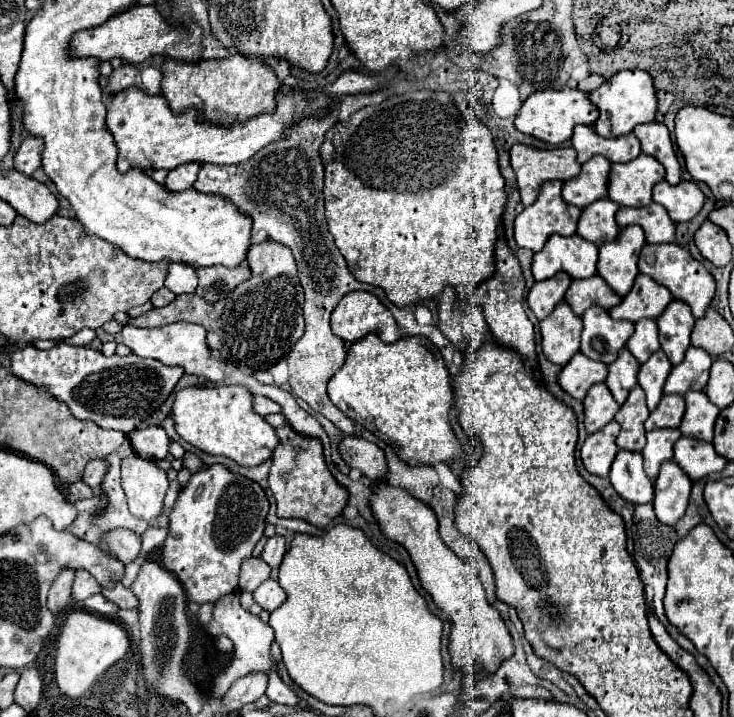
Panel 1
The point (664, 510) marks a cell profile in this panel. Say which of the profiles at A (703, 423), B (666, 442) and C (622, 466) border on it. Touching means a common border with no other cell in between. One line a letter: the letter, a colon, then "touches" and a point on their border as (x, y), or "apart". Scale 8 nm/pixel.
A: apart
B: touches (660, 468)
C: touches (653, 491)

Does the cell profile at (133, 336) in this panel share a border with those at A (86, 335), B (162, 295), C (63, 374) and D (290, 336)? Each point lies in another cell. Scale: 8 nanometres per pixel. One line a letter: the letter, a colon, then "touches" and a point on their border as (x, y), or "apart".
A: apart
B: apart
C: touches (158, 360)
D: touches (187, 322)

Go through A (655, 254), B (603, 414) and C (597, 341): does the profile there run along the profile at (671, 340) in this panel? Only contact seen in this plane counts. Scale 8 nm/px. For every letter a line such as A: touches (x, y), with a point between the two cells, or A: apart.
A: touches (688, 306)
B: apart
C: apart

